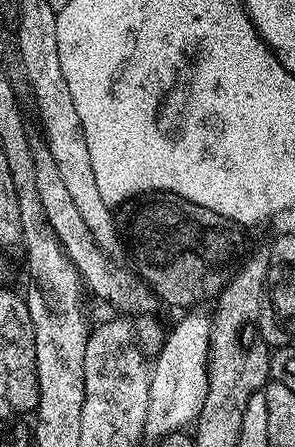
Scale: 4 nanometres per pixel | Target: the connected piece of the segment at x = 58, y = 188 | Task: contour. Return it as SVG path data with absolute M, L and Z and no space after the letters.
M45 146L35 147L34 166L36 168L36 190L40 194L40 202L44 206L44 214L47 221L55 231L56 238L62 244L68 259L75 264L79 272L83 285L90 288L106 304L111 304L114 308L120 308L121 313L126 311L134 312L137 308L146 308L152 301L152 293L145 283L133 271L125 273L115 264L106 251L94 240L92 230L88 230L88 222L80 218L80 210L76 210L75 203L68 194L67 187L64 186L63 179L60 178L59 168L55 165L55 159Z

